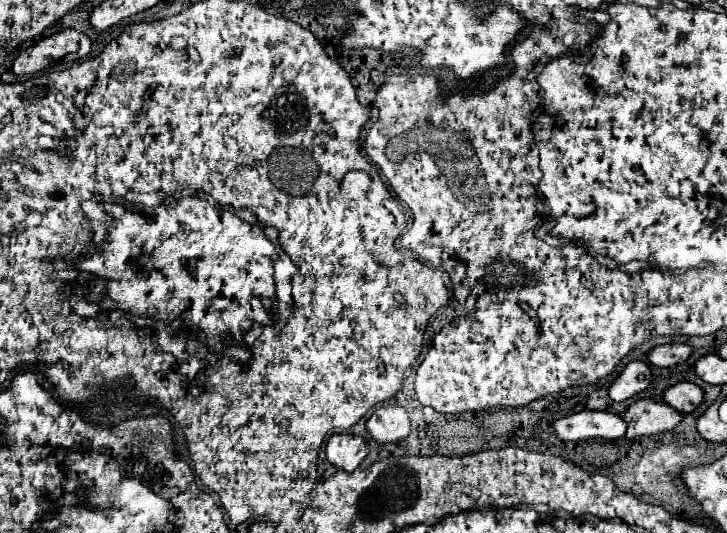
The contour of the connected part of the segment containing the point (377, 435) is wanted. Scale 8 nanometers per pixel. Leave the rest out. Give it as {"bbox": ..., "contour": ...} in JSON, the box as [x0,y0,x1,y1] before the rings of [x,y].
{"bbox":[365,406,409,442],"contour":[[[381,406],[365,426],[377,442],[399,442],[409,434],[409,416],[403,406]]]}

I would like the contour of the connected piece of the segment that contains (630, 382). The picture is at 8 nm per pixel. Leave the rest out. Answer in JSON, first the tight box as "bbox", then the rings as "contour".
{"bbox":[609,360,651,402],"contour":[[[631,360],[623,366],[623,370],[615,376],[609,386],[609,398],[615,402],[627,400],[651,384],[651,370],[647,364]]]}

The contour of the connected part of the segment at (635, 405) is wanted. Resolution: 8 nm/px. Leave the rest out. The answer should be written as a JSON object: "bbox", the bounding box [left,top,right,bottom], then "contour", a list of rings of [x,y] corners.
{"bbox":[621,398,683,438],"contour":[[[639,398],[631,402],[631,406],[621,414],[627,424],[627,438],[635,436],[651,436],[657,432],[673,430],[683,414],[665,402],[655,402],[651,398]]]}

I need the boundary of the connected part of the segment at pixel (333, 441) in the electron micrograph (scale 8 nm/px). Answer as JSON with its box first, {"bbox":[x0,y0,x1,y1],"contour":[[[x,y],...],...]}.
{"bbox":[327,434,367,472],"contour":[[[333,434],[327,442],[327,460],[343,468],[347,472],[353,472],[359,468],[361,460],[367,456],[367,438],[355,436],[355,434]]]}

